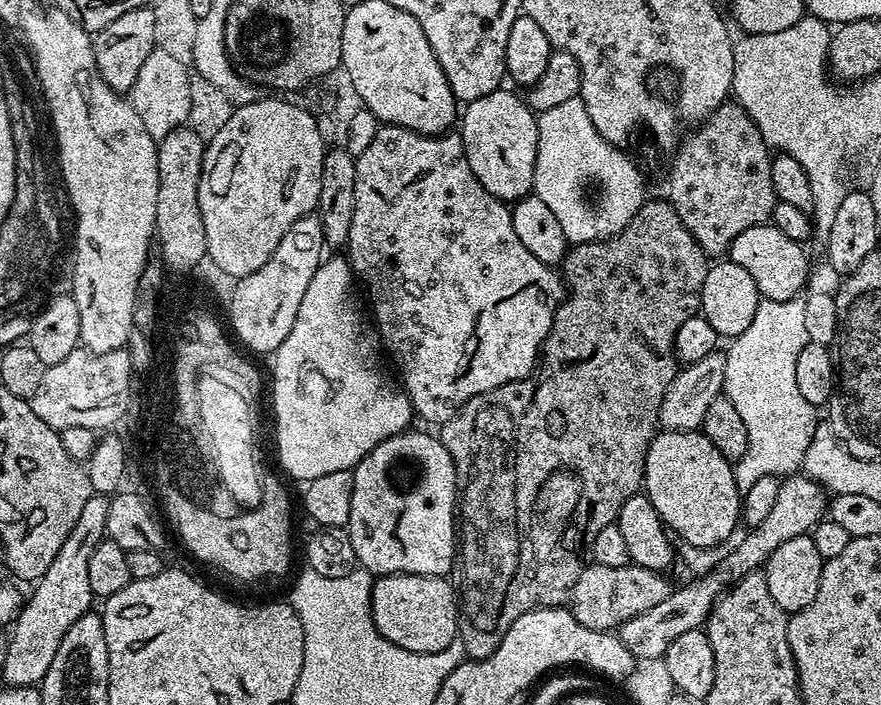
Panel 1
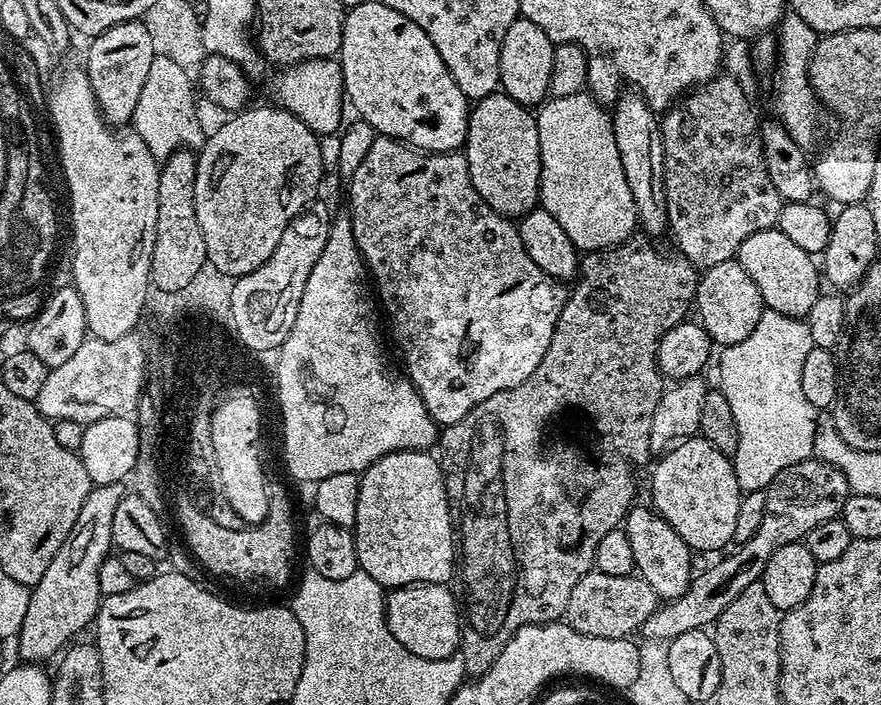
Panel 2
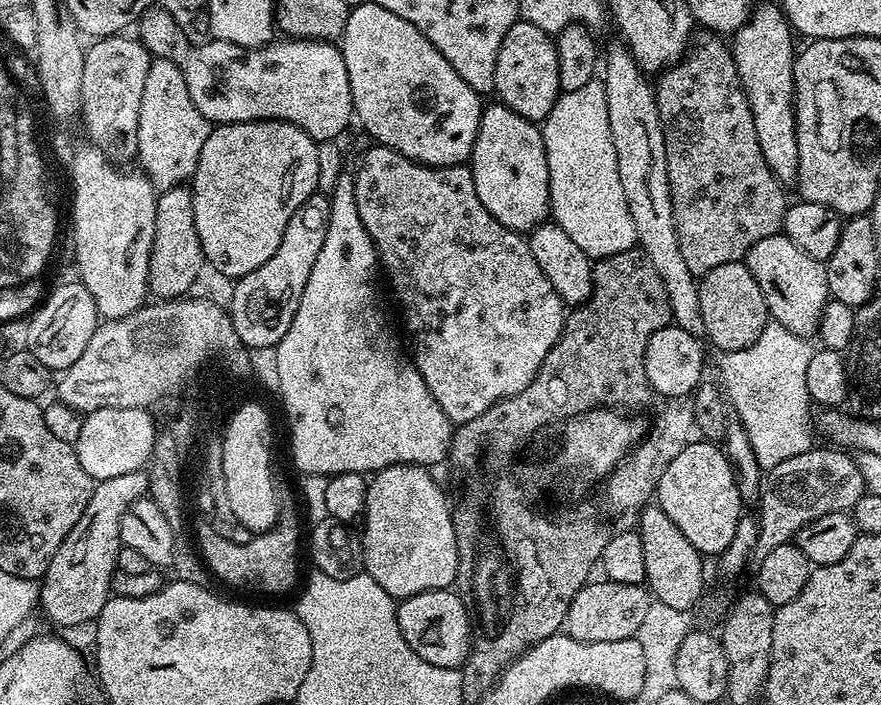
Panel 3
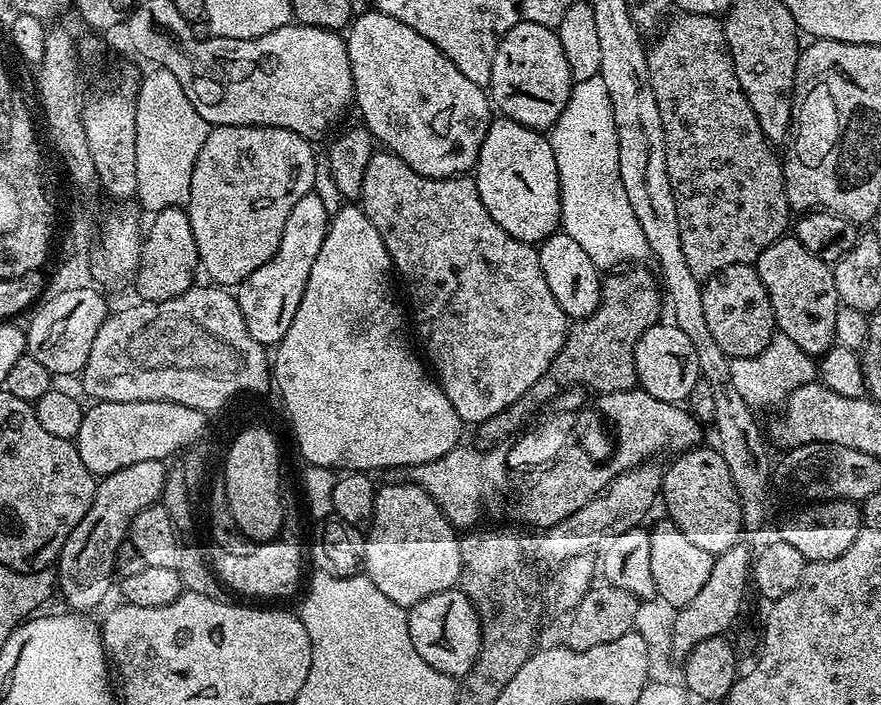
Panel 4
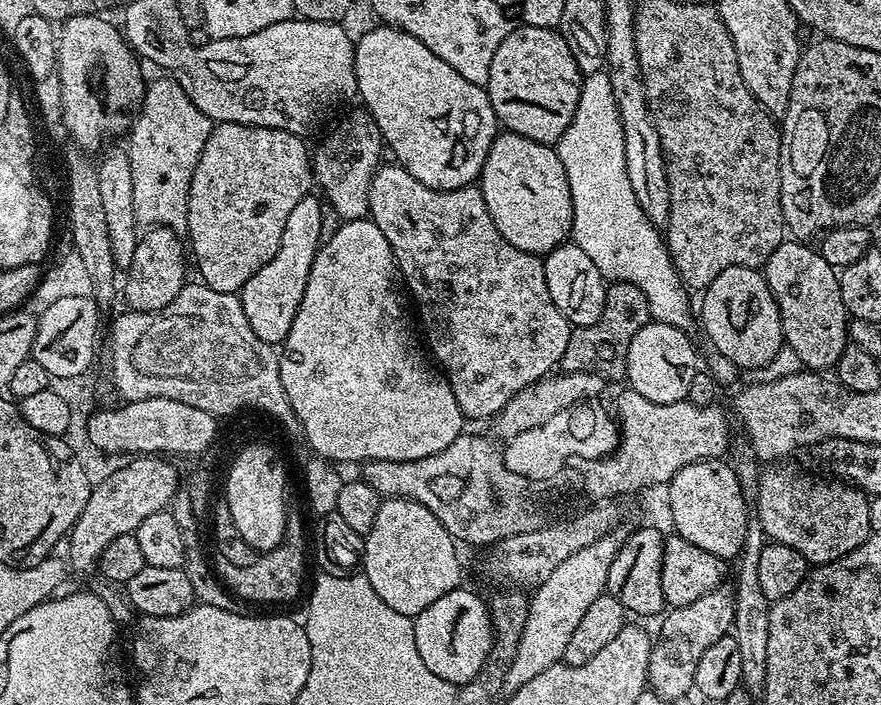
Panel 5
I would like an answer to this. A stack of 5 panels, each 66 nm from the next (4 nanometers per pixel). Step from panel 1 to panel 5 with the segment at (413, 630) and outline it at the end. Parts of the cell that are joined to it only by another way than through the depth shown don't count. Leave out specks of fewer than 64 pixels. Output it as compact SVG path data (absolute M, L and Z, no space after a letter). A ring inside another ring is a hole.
M467 586L450 590L450 594L442 594L438 602L426 606L426 610L422 610L414 617L412 625L414 626L414 643L418 645L418 655L422 658L422 662L426 662L430 674L457 686L470 682L470 678L474 678L474 674L482 670L492 649L492 613L489 605L478 593L471 592Z

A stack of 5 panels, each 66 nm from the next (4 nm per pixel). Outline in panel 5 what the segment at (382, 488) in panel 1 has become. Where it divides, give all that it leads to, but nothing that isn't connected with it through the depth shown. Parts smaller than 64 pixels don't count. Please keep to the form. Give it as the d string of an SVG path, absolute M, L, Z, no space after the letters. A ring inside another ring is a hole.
M406 498L385 499L378 518L374 518L374 526L370 526L364 537L362 575L390 610L414 618L426 606L438 602L442 594L461 587L460 556L456 548L457 541L426 506Z

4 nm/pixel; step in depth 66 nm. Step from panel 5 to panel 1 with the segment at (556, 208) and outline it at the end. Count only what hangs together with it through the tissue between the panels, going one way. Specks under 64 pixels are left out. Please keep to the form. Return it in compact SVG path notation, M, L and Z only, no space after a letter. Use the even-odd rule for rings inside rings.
M501 86L486 94L486 98L467 101L462 108L458 135L464 143L474 178L478 178L478 182L482 182L482 186L486 186L494 198L515 202L533 191L534 166L538 154L538 116L521 97L519 100L506 89Z

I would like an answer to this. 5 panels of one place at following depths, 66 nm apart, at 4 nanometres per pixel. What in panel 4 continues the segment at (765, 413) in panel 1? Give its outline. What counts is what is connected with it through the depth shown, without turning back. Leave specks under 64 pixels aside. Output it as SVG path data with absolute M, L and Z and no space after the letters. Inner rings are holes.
M775 333L766 350L750 358L730 360L732 383L742 398L753 408L781 405L798 386L811 383L818 374L813 357L806 355L800 346L795 345L784 333Z

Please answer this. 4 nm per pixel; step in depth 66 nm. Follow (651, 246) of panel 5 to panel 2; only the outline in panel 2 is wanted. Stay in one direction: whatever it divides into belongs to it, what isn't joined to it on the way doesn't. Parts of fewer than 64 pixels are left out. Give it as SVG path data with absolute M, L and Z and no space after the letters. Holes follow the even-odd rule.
M591 92L552 96L535 113L540 143L539 203L558 218L570 242L581 252L620 244L637 231L634 197L623 174L612 117Z

